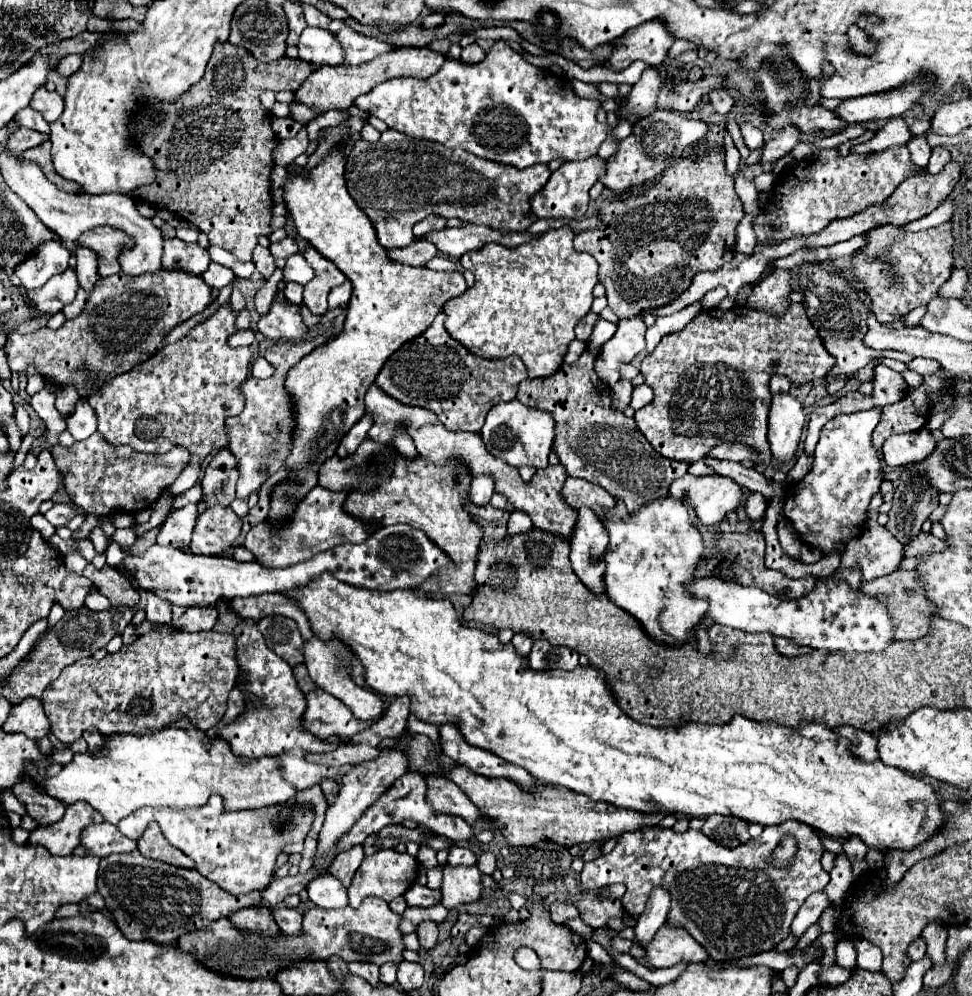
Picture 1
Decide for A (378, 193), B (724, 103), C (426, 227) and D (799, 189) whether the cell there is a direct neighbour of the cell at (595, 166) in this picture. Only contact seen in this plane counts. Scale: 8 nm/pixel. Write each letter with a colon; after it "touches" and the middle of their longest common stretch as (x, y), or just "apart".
A: touches (535, 194)
B: apart
C: apart
D: apart

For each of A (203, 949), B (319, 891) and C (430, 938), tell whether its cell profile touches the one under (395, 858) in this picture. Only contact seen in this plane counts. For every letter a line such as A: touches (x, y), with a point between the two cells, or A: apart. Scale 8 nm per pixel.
A: touches (365, 898)
B: touches (347, 896)
C: apart

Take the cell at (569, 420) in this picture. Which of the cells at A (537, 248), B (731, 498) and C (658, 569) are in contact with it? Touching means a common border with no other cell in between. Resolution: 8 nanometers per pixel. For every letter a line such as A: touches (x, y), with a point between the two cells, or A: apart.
A: touches (546, 376)
B: touches (672, 482)
C: touches (639, 508)

